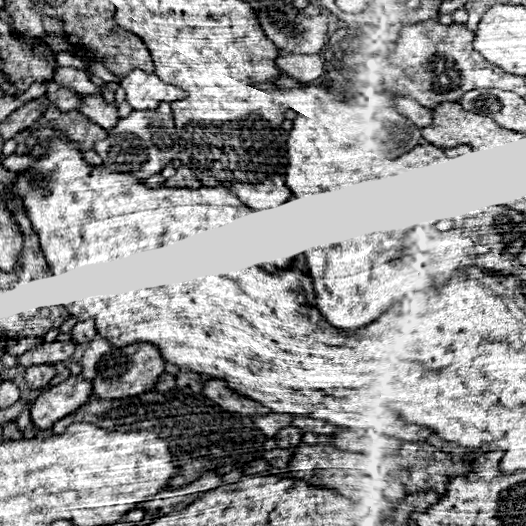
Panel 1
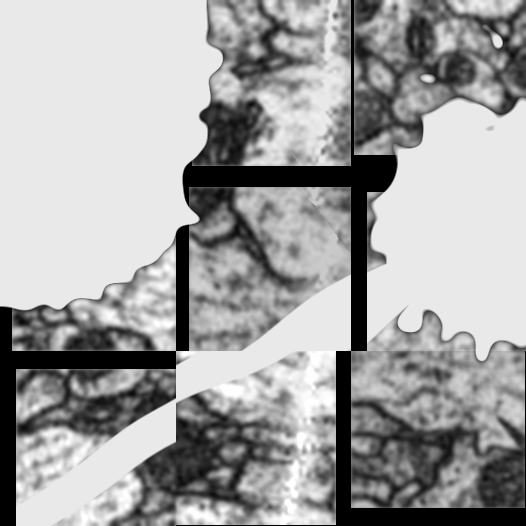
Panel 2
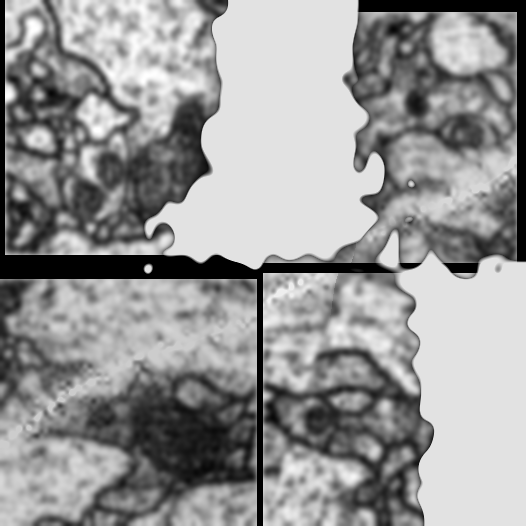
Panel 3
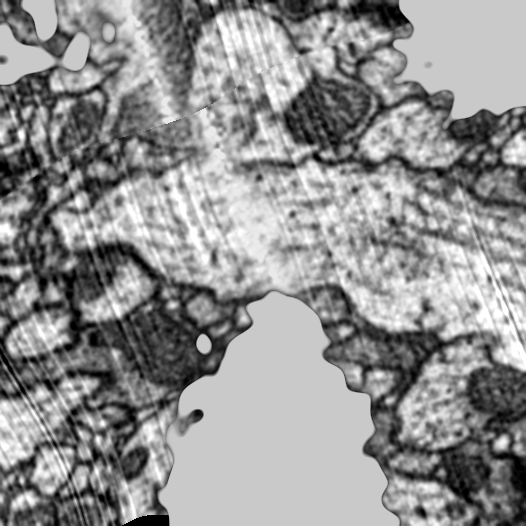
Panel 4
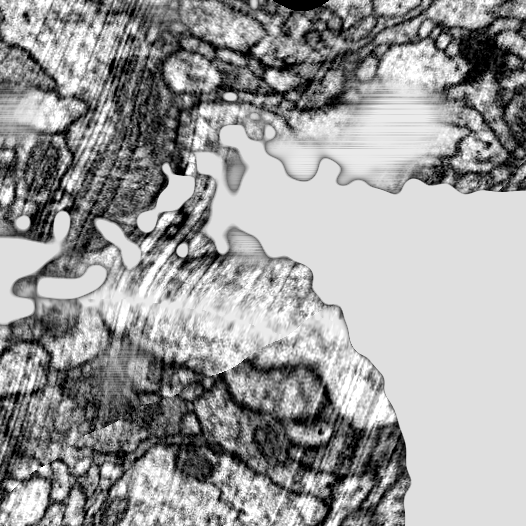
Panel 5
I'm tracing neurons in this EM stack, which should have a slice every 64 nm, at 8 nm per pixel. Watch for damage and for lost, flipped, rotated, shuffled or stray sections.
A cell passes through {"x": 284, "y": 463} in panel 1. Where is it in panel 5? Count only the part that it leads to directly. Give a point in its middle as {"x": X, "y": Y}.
{"x": 191, "y": 425}

